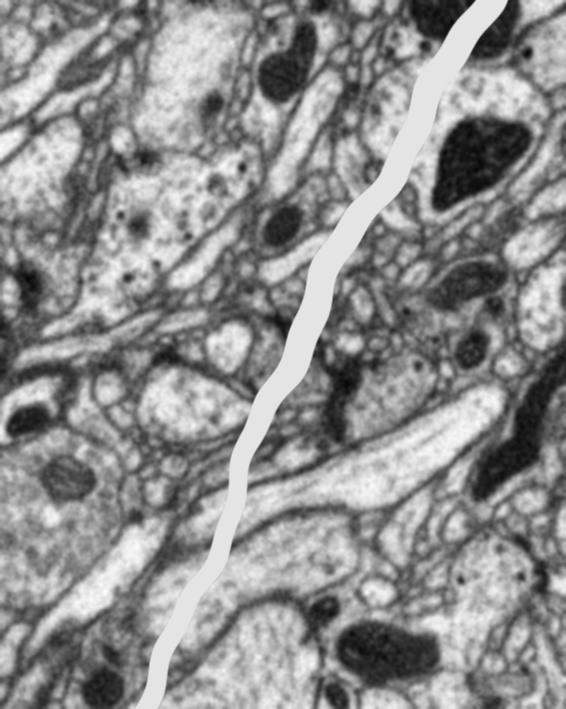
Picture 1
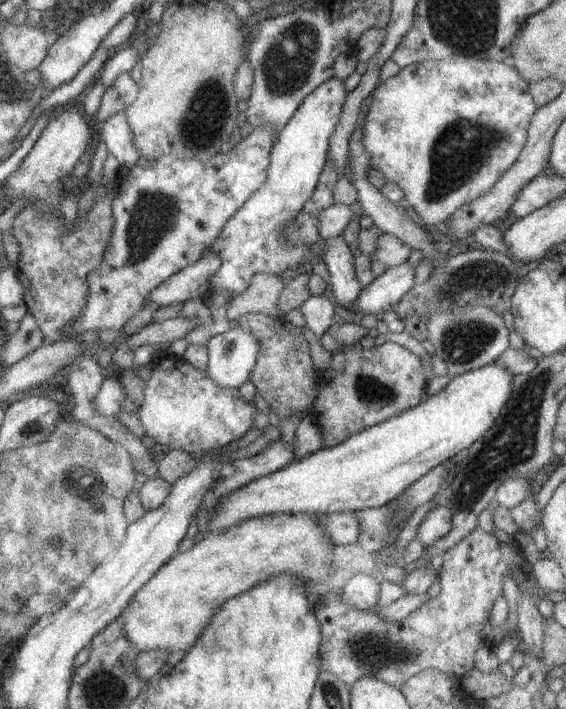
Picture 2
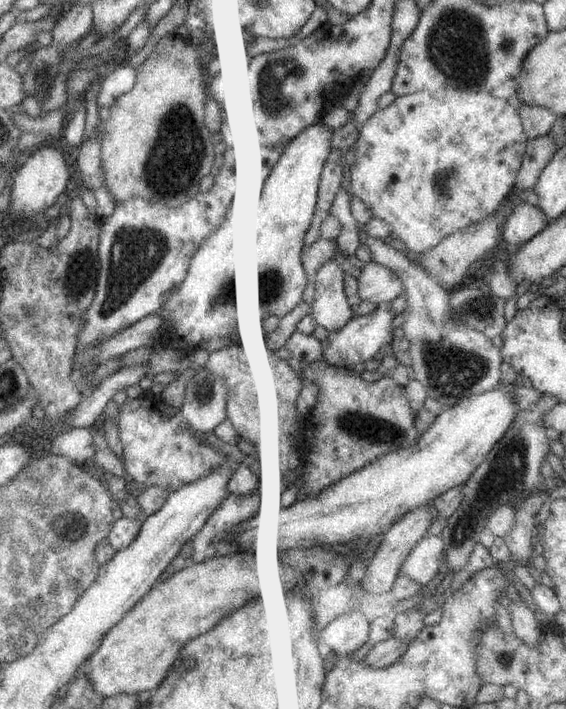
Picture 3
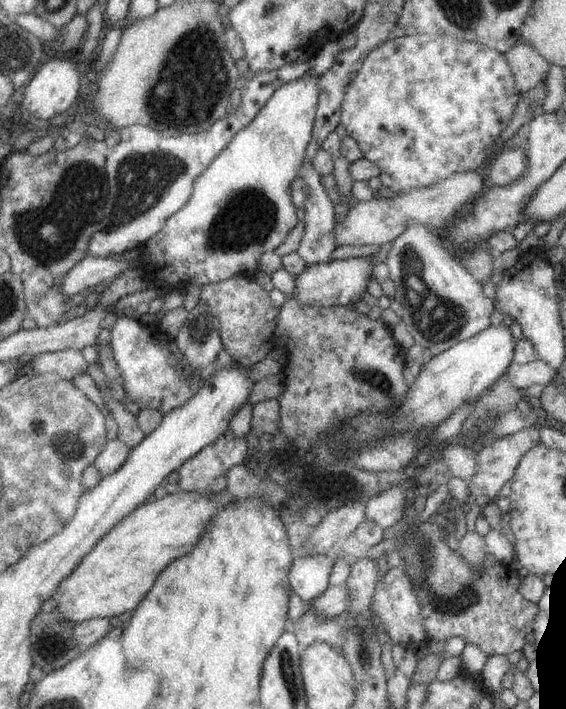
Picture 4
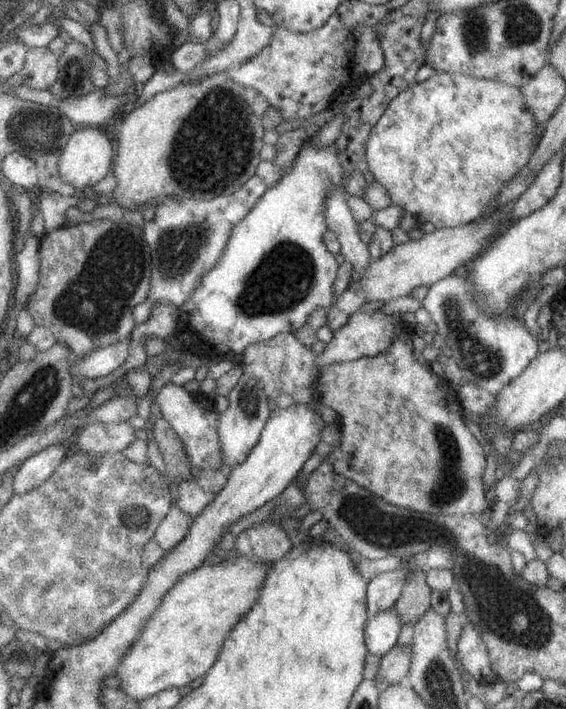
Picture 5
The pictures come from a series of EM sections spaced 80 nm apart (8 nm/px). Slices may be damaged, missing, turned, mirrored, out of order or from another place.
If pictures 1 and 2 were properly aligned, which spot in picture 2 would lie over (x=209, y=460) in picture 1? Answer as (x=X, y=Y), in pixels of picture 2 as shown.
(x=216, y=463)

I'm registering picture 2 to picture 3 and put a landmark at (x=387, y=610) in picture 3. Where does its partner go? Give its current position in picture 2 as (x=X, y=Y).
(x=388, y=576)

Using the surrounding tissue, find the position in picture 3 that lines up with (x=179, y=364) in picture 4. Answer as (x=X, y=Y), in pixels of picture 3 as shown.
(x=181, y=439)

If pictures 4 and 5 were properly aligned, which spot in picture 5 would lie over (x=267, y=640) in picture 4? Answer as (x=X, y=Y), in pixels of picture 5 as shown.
(x=347, y=692)

